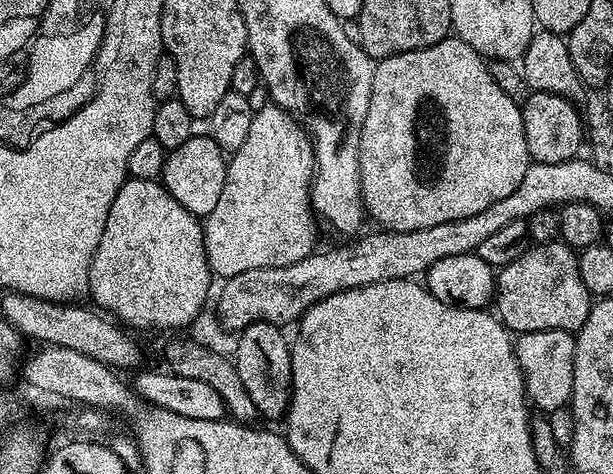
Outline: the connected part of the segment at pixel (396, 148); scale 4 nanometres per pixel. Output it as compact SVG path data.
M446 38L423 50L411 50L389 56L374 67L371 106L367 110L359 142L361 201L365 204L368 219L377 223L374 225L390 232L410 232L427 230L427 226L439 226L443 222L455 222L459 218L471 218L471 214L479 214L479 210L487 210L487 206L507 198L507 194L511 194L511 190L515 190L515 186L523 182L523 174L527 174L530 163L521 104L503 94L503 90L499 90L495 78L491 78L489 73L489 64L467 42L458 38Z

